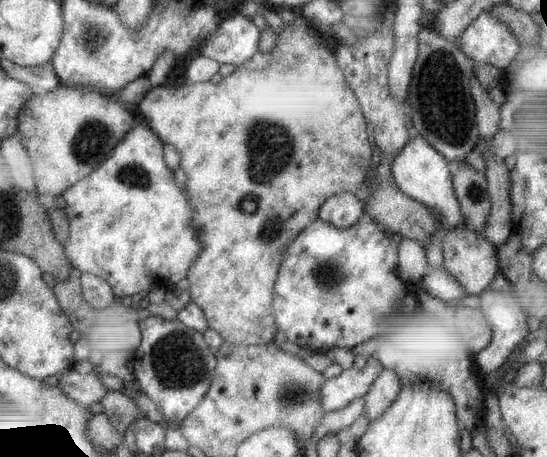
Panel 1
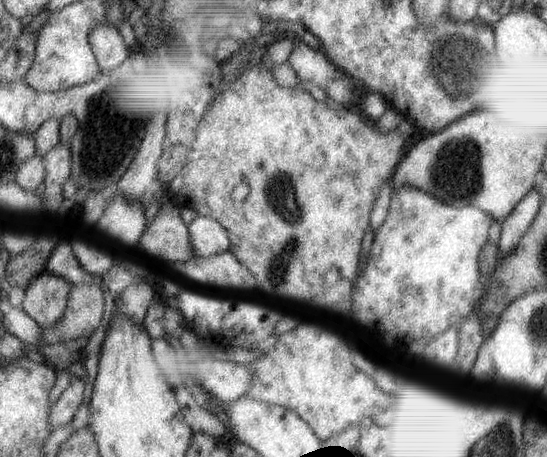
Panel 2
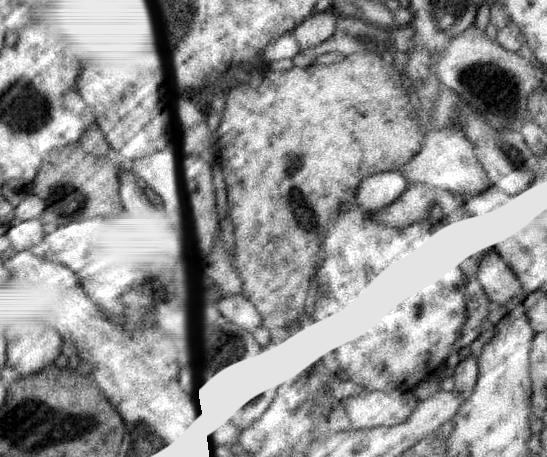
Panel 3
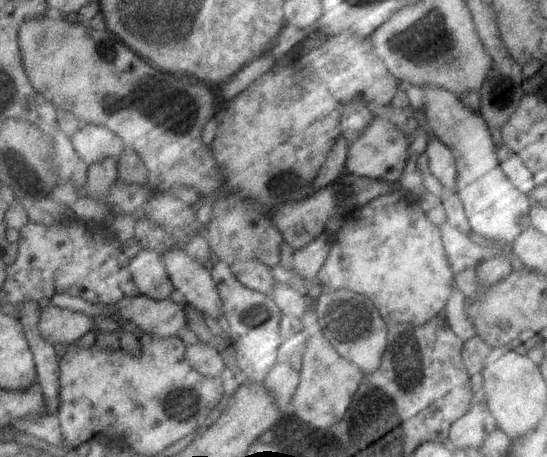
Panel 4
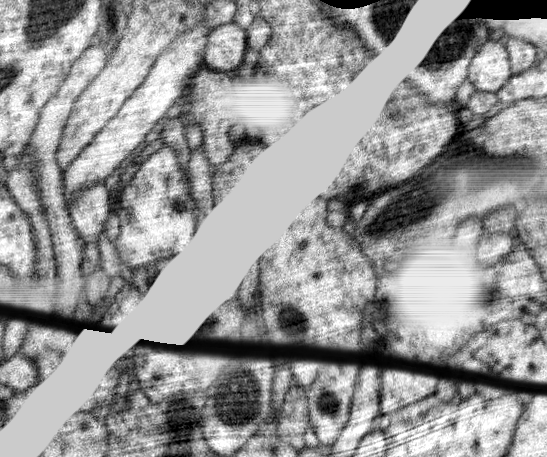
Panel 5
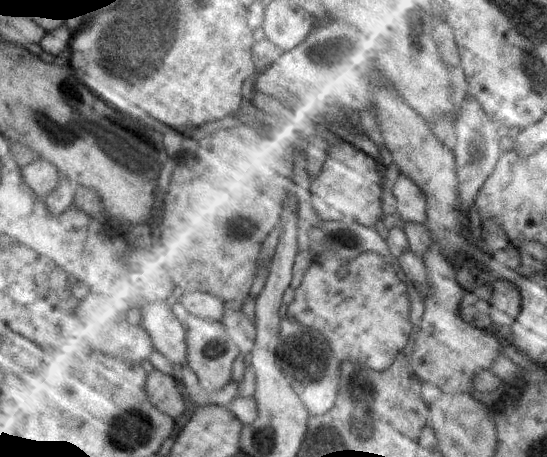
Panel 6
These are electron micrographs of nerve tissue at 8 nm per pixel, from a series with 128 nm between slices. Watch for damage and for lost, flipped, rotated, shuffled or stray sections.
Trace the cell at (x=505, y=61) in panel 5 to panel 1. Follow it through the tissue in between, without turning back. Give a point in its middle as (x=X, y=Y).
(x=25, y=28)

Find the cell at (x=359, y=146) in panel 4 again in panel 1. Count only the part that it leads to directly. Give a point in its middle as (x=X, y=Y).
(x=343, y=211)

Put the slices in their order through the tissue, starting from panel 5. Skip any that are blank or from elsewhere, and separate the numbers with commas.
5, 6, 4, 3, 2, 1

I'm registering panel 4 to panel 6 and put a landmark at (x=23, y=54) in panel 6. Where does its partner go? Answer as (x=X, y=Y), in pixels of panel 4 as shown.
(x=54, y=18)

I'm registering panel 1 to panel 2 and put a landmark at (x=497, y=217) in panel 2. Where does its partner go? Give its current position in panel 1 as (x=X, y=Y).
(x=50, y=183)

